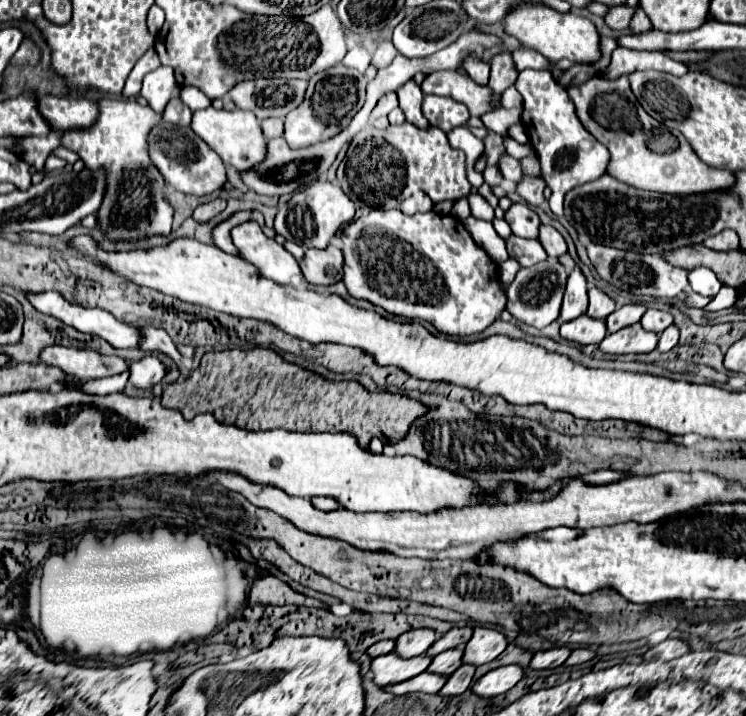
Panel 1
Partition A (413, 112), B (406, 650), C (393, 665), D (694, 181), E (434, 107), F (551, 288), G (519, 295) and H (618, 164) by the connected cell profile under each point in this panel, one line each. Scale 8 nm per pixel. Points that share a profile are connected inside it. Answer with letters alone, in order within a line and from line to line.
A
B
C
D H
E
F G

